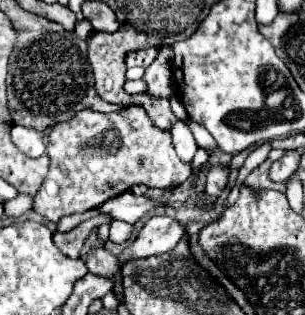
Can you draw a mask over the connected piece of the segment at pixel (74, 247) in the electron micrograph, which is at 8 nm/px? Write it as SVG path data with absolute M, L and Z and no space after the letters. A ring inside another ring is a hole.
M99 216L89 218L89 220L81 222L77 228L73 228L73 230L65 232L65 234L55 232L55 234L53 234L53 240L55 240L57 248L59 248L65 256L69 256L69 258L79 258L81 248L83 248L83 242L85 242L87 234L89 234L93 228L97 228L99 224L101 224Z

